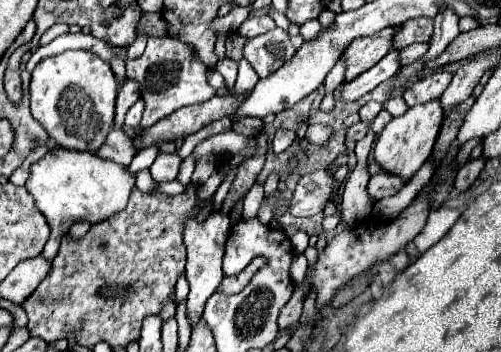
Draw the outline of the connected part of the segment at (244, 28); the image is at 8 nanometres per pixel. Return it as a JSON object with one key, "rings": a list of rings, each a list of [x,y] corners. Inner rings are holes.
{"rings":[[[263,16],[263,18],[247,18],[245,22],[239,24],[237,28],[237,34],[243,36],[243,38],[255,38],[255,36],[261,36],[263,32],[269,32],[275,28],[275,22],[271,16]]]}

